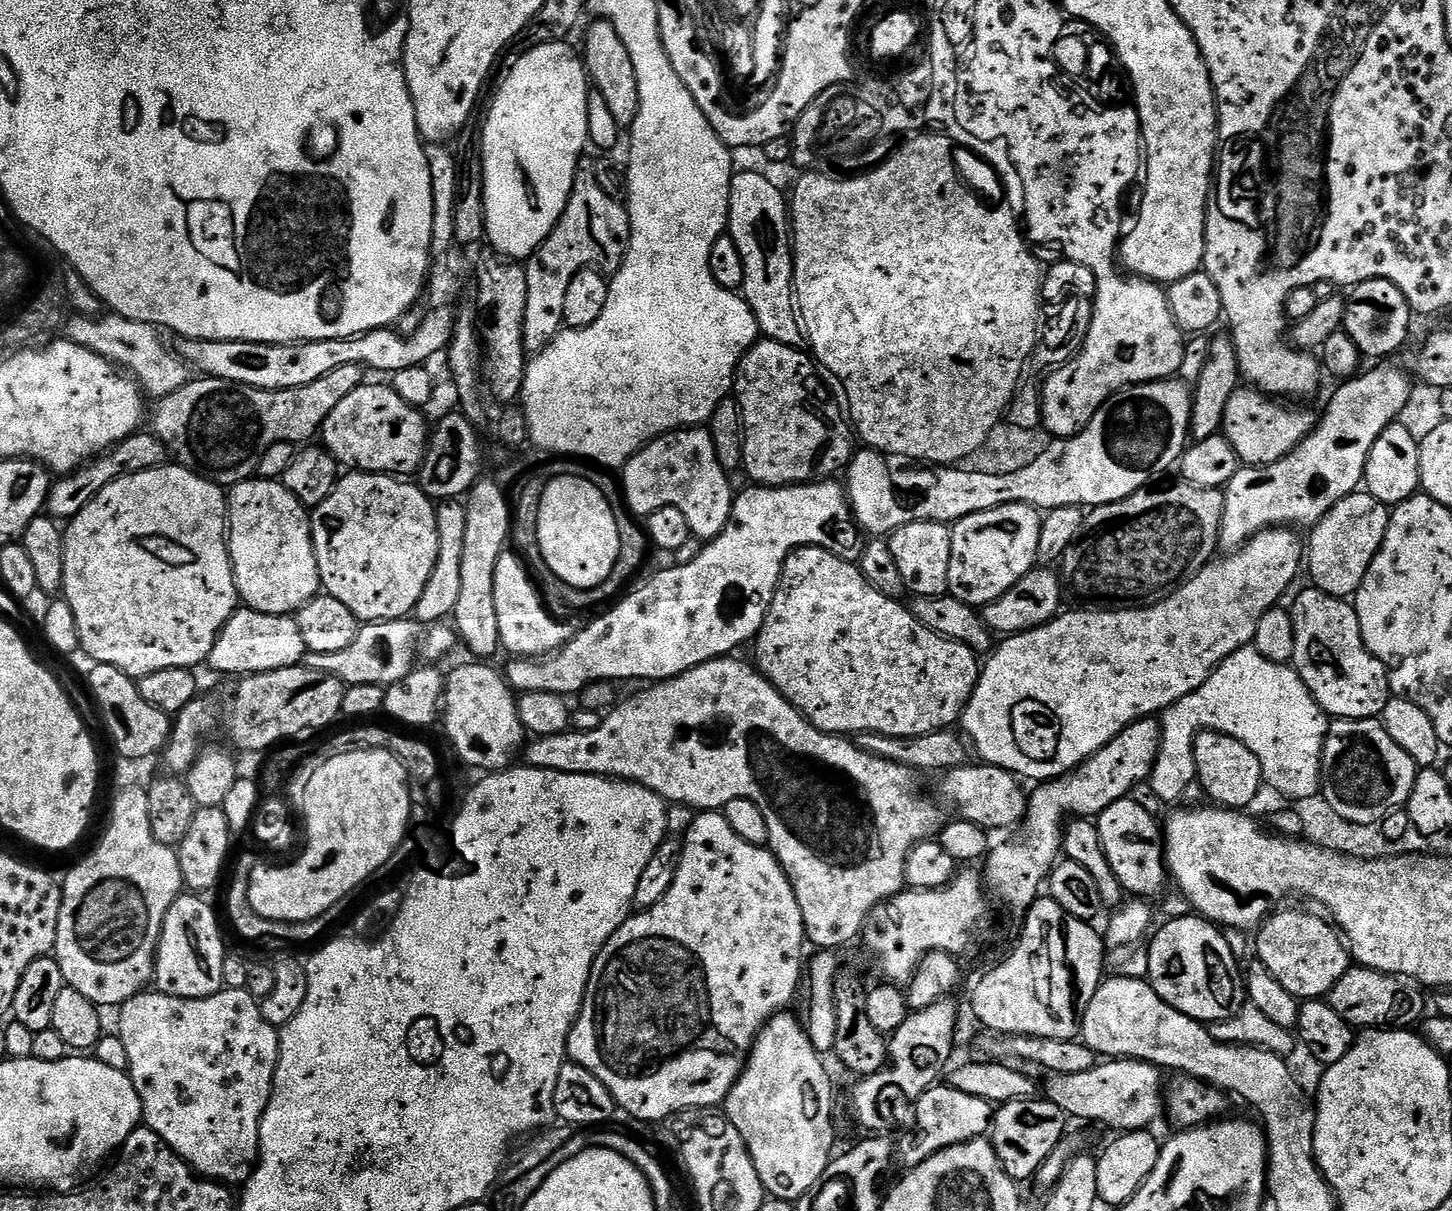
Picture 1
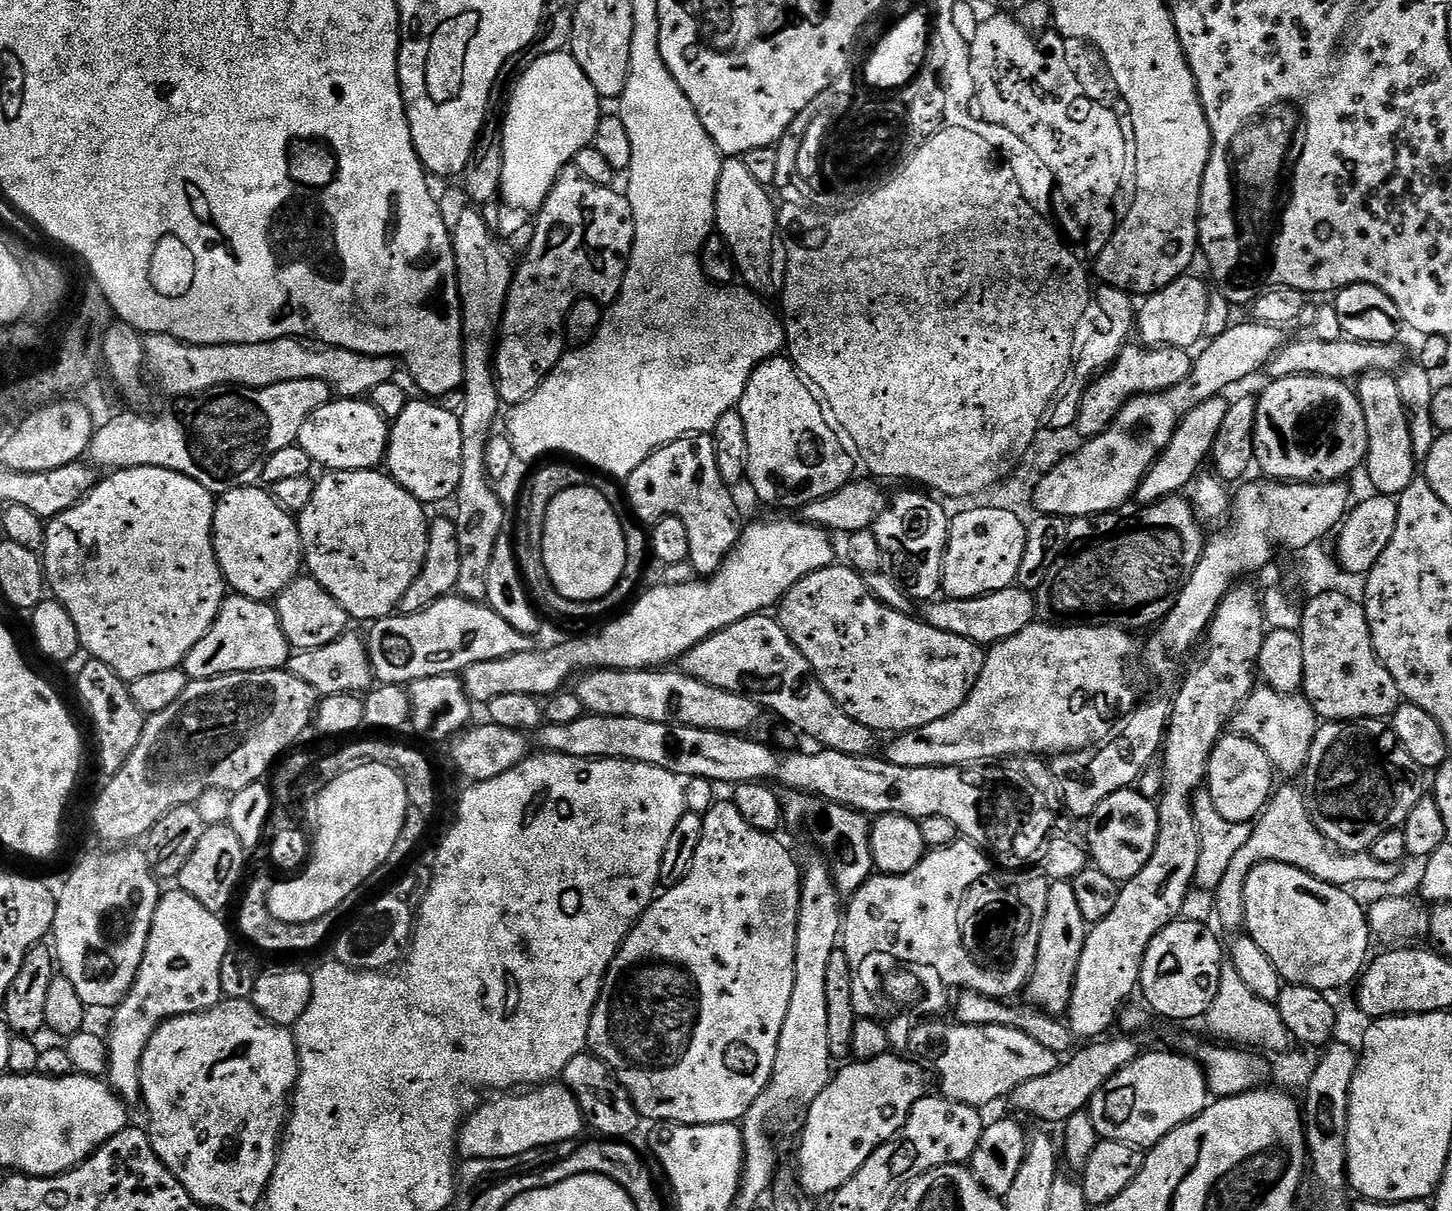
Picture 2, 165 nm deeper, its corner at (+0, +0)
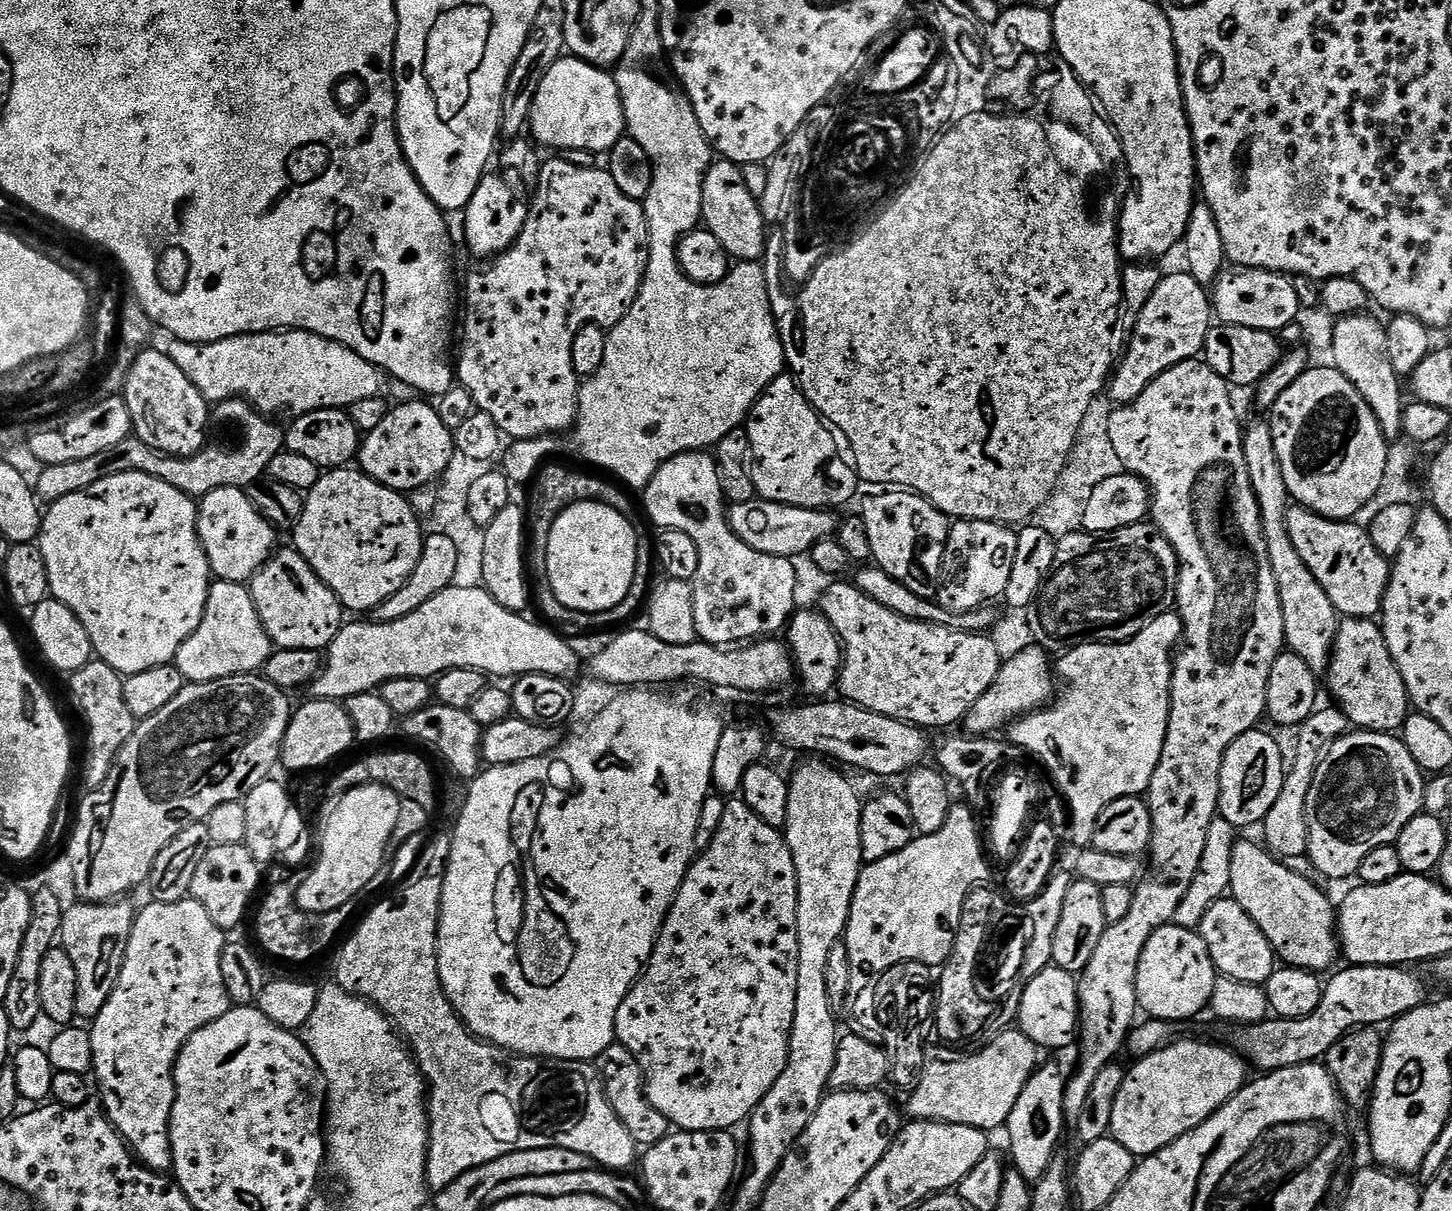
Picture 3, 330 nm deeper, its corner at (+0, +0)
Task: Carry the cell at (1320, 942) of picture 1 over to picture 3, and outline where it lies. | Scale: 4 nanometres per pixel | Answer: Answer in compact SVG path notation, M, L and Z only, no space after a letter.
M1241 839L1233 850L1229 884L1231 899L1236 900L1250 918L1254 918L1258 930L1266 934L1277 957L1287 967L1327 973L1333 967L1331 964L1336 956L1338 960L1342 952L1337 909L1321 885L1319 888L1311 884L1302 873L1287 866L1260 844Z

